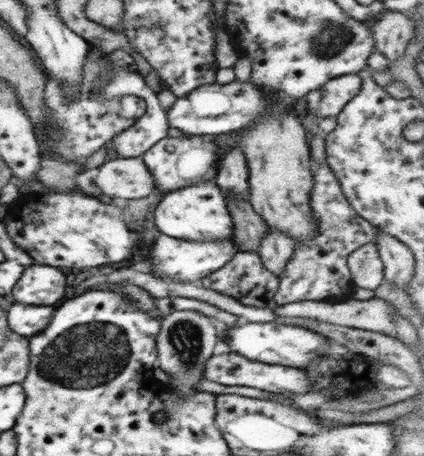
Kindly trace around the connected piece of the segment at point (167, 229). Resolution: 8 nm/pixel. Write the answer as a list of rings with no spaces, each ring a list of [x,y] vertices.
[[[215,179],[202,181],[179,191],[166,193],[155,209],[155,223],[161,233],[177,239],[201,242],[217,242],[227,238],[232,240],[233,222],[226,202],[227,198],[222,194],[222,189]]]

